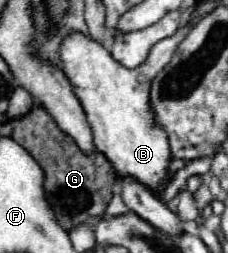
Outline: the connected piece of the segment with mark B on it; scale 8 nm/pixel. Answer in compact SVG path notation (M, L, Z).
M194 23L178 29L172 37L156 43L148 55L148 59L138 69L122 67L110 51L102 47L102 43L94 41L84 33L68 33L60 43L60 61L62 71L68 77L74 95L80 99L86 121L90 123L94 135L94 147L102 151L116 169L116 175L134 175L140 183L146 183L152 191L166 179L166 169L170 163L168 139L154 127L154 119L150 119L150 83L158 71L170 63L170 55L174 55L174 47L182 41L182 35L190 31Z

